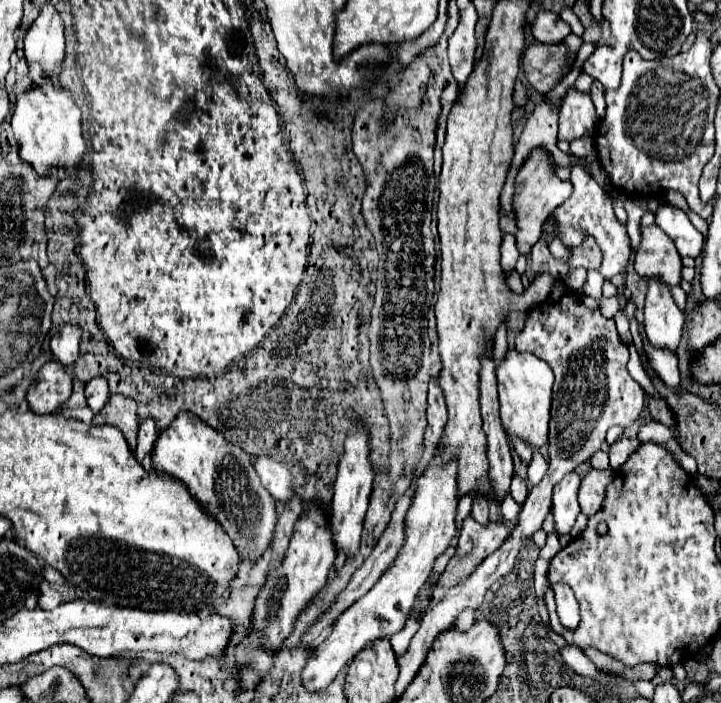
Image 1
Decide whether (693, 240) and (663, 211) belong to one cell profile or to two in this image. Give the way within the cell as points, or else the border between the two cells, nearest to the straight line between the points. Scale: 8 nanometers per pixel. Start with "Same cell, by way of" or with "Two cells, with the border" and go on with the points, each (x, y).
Same cell, by way of (675, 228)

